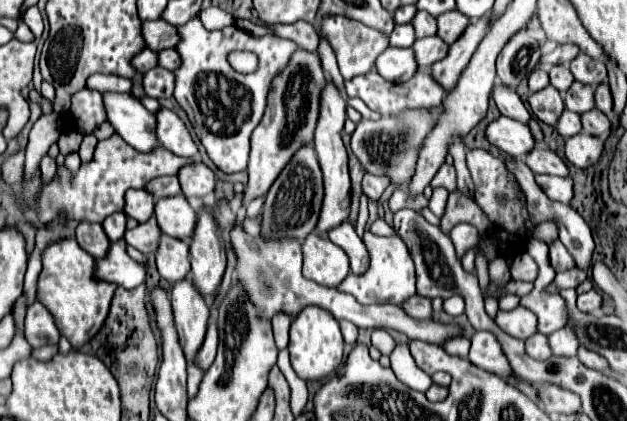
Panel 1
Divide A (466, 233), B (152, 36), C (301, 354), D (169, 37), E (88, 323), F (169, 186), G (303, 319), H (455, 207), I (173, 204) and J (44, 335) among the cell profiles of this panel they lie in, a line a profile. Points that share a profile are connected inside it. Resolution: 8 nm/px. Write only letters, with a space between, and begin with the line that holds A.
A
B D
C G
E
F
H
I
J

